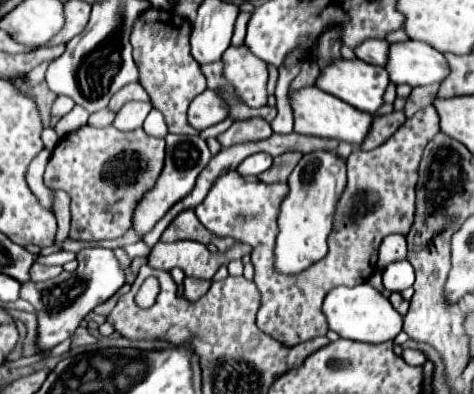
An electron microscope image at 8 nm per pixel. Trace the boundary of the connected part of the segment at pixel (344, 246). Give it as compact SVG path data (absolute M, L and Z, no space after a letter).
M429 105L421 111L417 111L411 119L407 119L383 145L379 145L377 149L371 151L359 151L355 149L349 159L347 159L347 185L345 191L341 193L337 205L335 205L335 213L333 213L333 229L331 235L327 239L329 251L327 255L313 263L311 269L305 269L301 273L295 275L285 275L285 273L277 273L275 271L275 237L279 233L277 227L277 217L279 217L279 209L281 209L281 201L285 199L285 195L289 193L287 183L261 183L261 181L245 181L237 171L227 171L225 175L221 175L215 185L211 187L209 195L205 197L205 201L201 205L195 207L195 215L197 219L205 225L205 229L209 229L213 235L217 237L235 237L241 243L249 243L253 247L251 253L251 263L255 267L255 285L261 291L261 309L257 313L257 327L267 333L269 337L277 339L281 345L299 345L307 339L325 335L329 331L327 319L323 317L321 305L325 295L339 285L345 287L353 287L359 283L365 283L377 269L377 251L379 245L383 241L383 237L391 235L391 233L401 233L407 235L411 225L413 225L413 213L415 213L415 185L417 185L417 169L419 169L419 161L423 155L423 149L427 145L427 141L431 137L435 137L435 133L439 133L439 117L435 113L435 107Z

